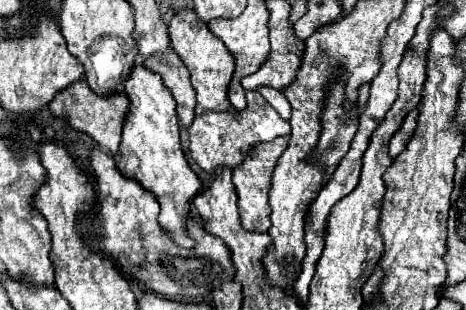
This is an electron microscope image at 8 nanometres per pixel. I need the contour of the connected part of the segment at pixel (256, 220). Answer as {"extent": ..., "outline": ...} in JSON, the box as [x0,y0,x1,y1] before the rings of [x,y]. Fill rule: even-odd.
{"extent":[234,137,290,233],"outline":[[[276,137],[272,141],[258,143],[256,147],[252,147],[252,151],[248,151],[248,155],[244,157],[244,163],[240,163],[240,167],[234,167],[234,185],[236,185],[236,193],[238,193],[240,221],[246,231],[266,233],[270,227],[270,205],[268,205],[270,179],[272,179],[272,171],[276,167],[278,157],[288,147],[288,139],[290,137]]]}

